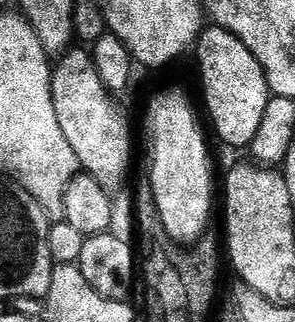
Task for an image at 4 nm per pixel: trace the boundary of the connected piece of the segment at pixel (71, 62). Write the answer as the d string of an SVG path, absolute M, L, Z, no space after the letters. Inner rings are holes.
M76 52L62 65L53 69L54 85L52 96L60 130L68 138L68 146L76 150L81 171L96 178L100 186L111 194L117 194L126 184L130 172L130 155L134 152L134 140L130 137L130 120L122 108L113 100L111 89L107 88L98 75L94 61L89 55Z

